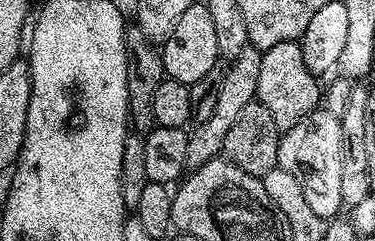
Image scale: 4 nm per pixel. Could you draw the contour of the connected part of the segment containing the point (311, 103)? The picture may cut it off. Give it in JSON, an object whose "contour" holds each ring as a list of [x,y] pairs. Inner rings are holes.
{"contour":[[[298,41],[276,43],[276,47],[265,50],[260,59],[260,79],[256,82],[256,101],[272,115],[278,130],[285,131],[296,127],[304,115],[319,108],[324,101],[324,89],[319,78],[304,67],[304,51]]]}

